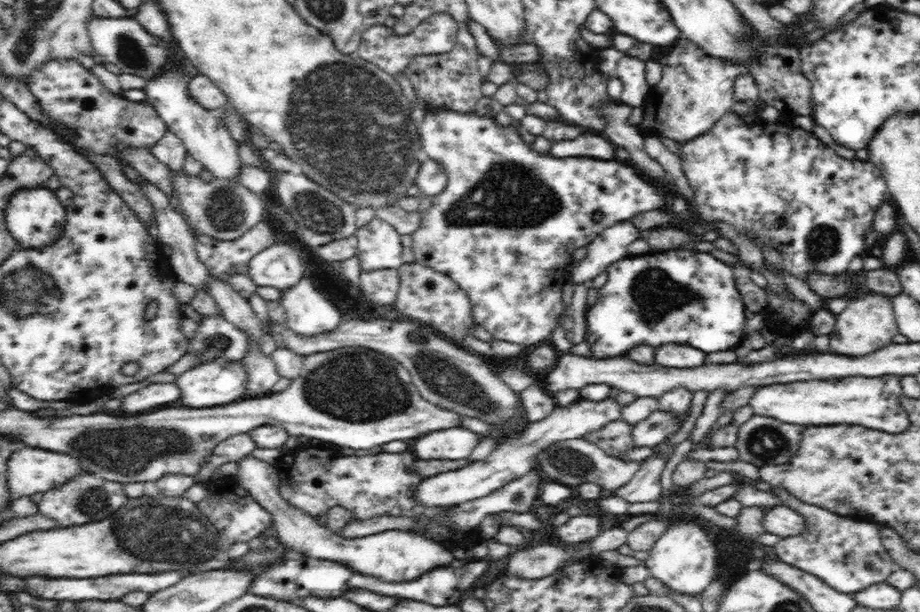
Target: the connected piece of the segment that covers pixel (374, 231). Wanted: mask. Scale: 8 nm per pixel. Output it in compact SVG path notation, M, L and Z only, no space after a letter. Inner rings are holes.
M375 216L368 224L357 229L358 260L363 273L370 270L397 269L402 262L400 233L387 222Z

